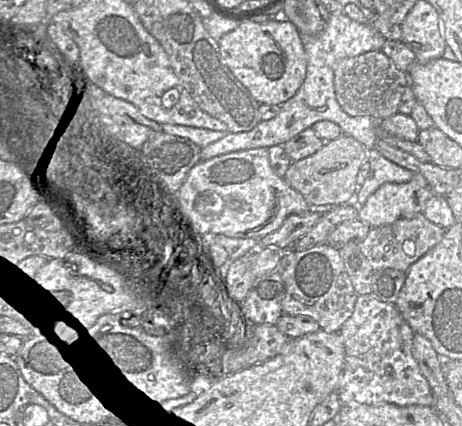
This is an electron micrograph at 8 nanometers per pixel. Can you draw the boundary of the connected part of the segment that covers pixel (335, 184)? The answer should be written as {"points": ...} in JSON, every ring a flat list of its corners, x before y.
{"points":[[342,134,323,146,314,154,292,161,284,180,299,192,311,208,331,208,352,204,356,188,356,176,363,162,368,160,368,151,353,137]]}

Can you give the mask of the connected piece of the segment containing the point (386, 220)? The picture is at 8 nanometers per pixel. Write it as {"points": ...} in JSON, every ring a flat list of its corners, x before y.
{"points":[[414,174,407,183,385,183,372,193,362,206,358,206,358,219,374,228,393,223,400,218,412,218,422,214,425,203,432,195,421,174]]}

